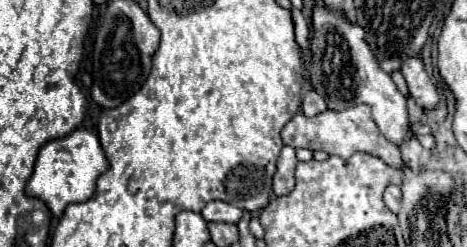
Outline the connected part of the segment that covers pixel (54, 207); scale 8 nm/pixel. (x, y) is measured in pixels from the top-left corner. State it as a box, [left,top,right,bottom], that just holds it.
[27,128,109,216]

